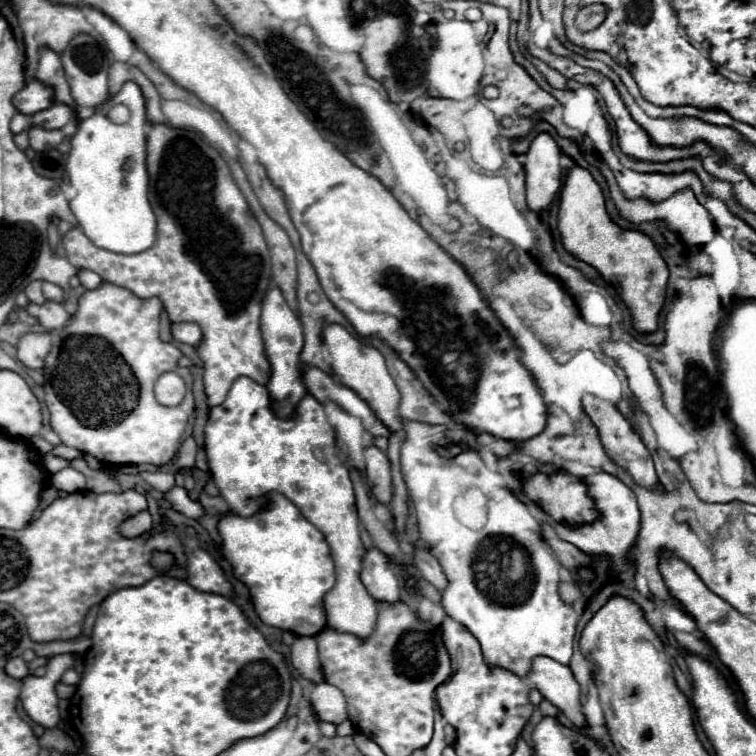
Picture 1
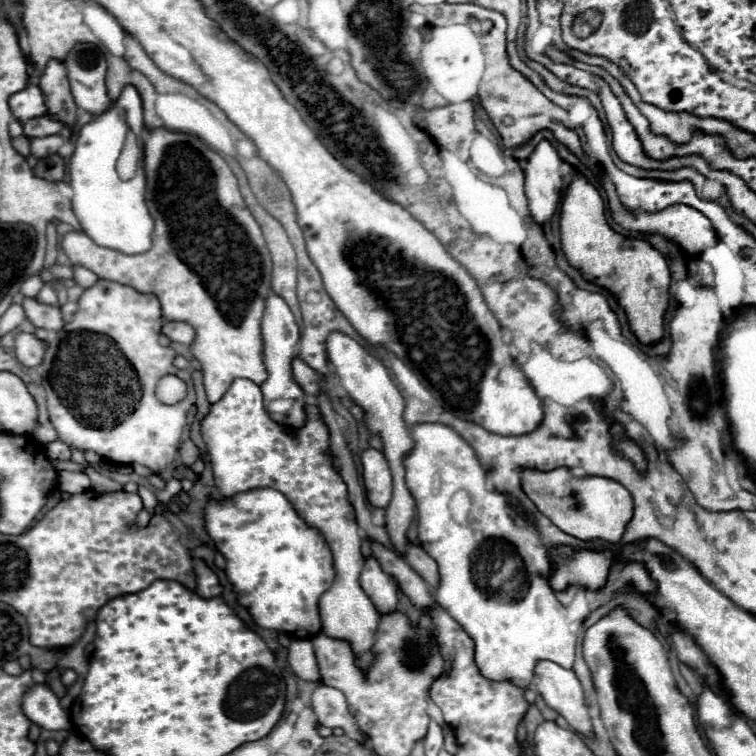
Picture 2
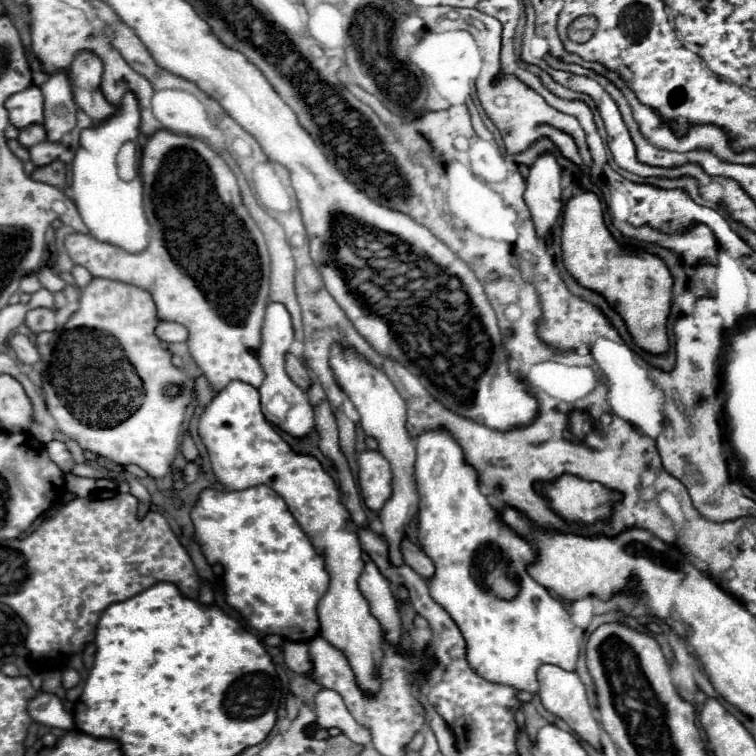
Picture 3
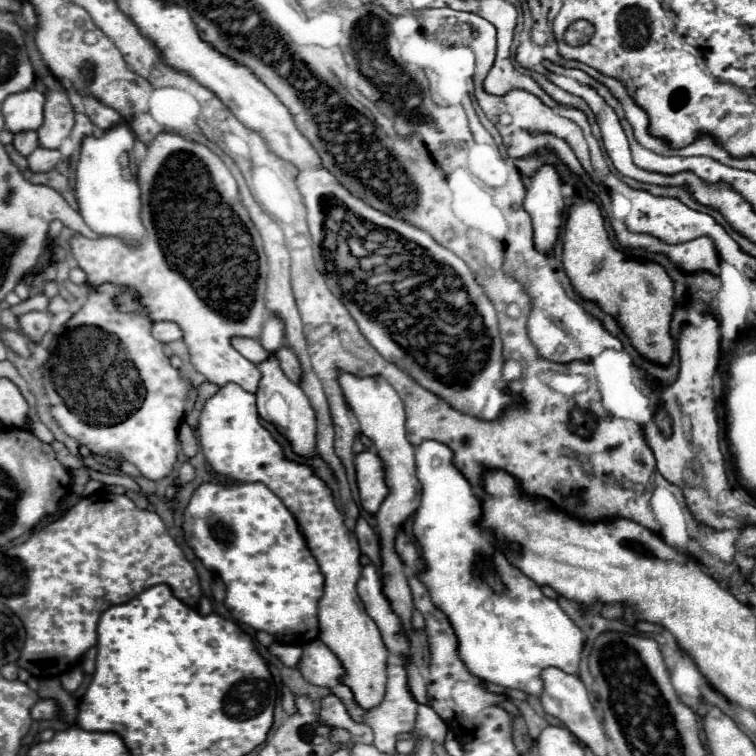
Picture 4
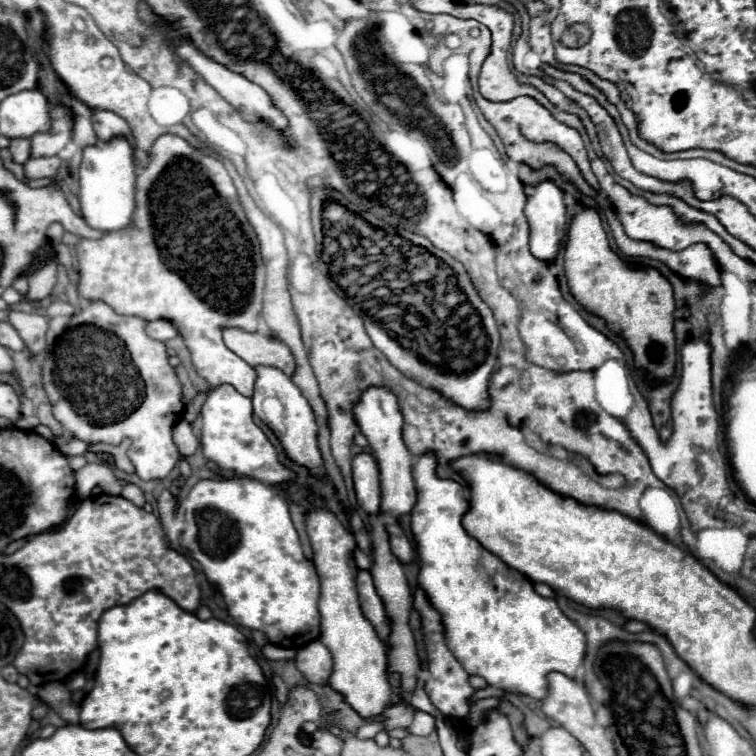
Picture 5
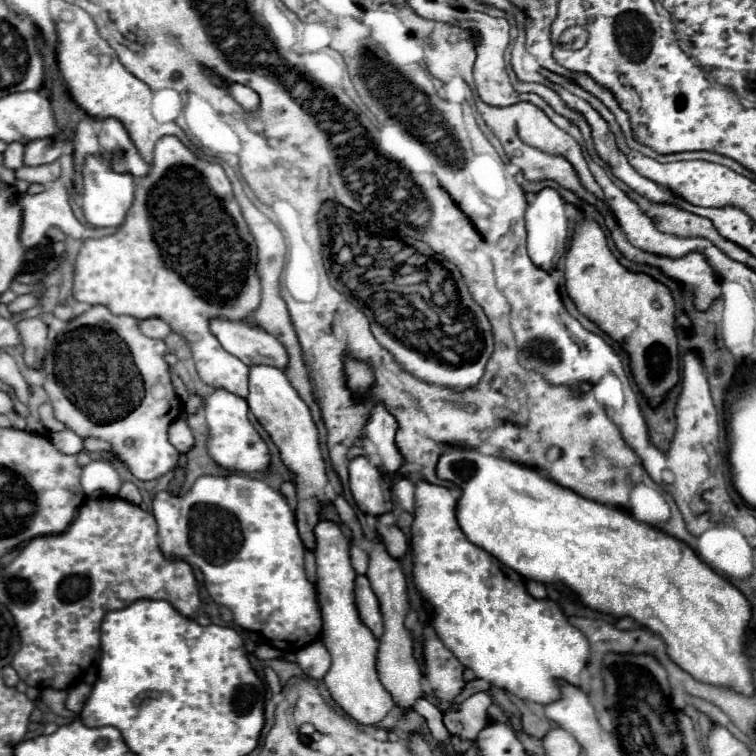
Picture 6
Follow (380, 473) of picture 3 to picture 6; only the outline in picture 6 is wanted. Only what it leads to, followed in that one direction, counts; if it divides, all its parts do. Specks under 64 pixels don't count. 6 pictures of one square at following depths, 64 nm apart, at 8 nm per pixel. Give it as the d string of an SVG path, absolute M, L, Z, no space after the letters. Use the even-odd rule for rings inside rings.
M358 456L350 460L350 490L352 496L358 504L358 508L366 514L386 514L388 512L388 502L384 498L382 490L382 474L376 466L370 464L368 458Z

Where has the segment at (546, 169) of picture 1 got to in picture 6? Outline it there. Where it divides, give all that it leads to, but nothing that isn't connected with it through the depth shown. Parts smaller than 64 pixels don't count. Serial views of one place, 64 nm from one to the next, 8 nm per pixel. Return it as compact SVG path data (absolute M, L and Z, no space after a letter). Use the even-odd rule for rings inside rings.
M542 188L526 208L526 230L528 230L528 256L544 270L556 268L560 256L566 252L568 220L564 214L564 200L554 188Z

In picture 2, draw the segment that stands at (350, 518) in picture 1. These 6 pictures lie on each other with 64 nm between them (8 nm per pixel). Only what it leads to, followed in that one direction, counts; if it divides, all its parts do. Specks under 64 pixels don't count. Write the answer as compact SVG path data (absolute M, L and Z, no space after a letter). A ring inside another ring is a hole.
M238 378L232 382L224 398L210 406L208 416L202 420L202 438L210 454L214 482L224 498L256 488L274 488L292 502L306 524L322 532L332 550L336 568L332 588L320 598L322 632L332 638L348 640L352 650L358 654L358 666L368 668L372 662L370 648L374 644L380 614L358 582L364 566L360 530L354 508L348 500L346 482L334 468L328 428L318 412L318 406L306 406L306 422L302 428L294 430L282 426L264 410L260 386L252 380Z

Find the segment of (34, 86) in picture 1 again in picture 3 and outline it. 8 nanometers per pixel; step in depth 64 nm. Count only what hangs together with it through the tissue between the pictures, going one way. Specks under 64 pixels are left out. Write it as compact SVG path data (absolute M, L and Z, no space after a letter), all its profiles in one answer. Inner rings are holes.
M30 86L22 92L12 94L6 100L6 110L10 112L10 122L16 128L26 128L30 124L40 124L44 120L42 92L38 86Z

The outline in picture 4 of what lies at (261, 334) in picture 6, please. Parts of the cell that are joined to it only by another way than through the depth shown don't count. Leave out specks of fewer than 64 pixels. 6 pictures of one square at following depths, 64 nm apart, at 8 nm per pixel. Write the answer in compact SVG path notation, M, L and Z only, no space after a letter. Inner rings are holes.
M234 338L232 344L234 344L234 348L236 348L242 356L246 356L246 358L248 358L250 362L254 362L254 364L260 364L260 362L266 360L266 356L268 356L268 352L262 348L262 344L260 344L258 340L252 340L252 338ZM282 348L278 354L278 360L280 360L280 366L284 370L284 374L292 380L292 382L300 382L302 378L302 368L300 368L300 362L296 358L296 354L290 350L290 348Z

